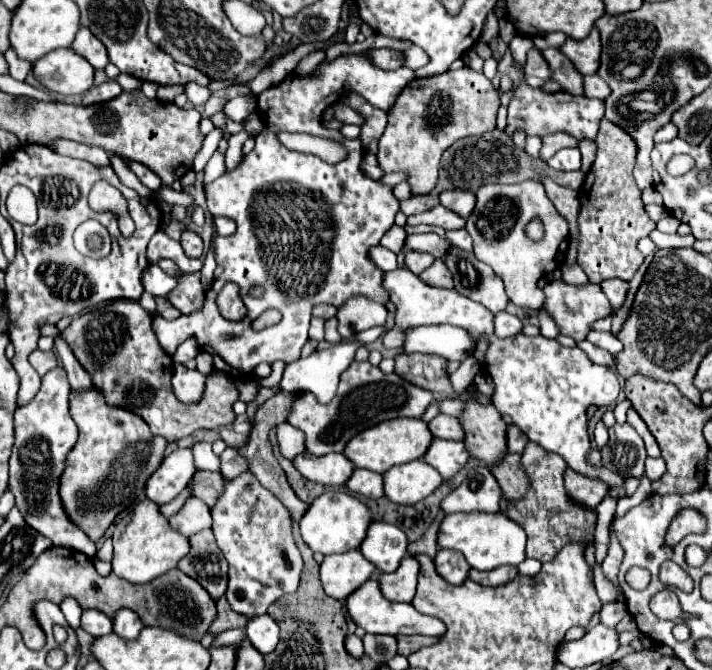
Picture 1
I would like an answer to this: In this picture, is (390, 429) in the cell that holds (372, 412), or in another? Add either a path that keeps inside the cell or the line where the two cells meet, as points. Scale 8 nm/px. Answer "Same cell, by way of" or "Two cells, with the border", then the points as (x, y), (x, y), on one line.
Two cells, with the border (343, 453), (347, 442), (353, 436), (367, 428), (375, 427), (377, 424), (385, 422), (385, 420), (402, 417), (421, 419)

